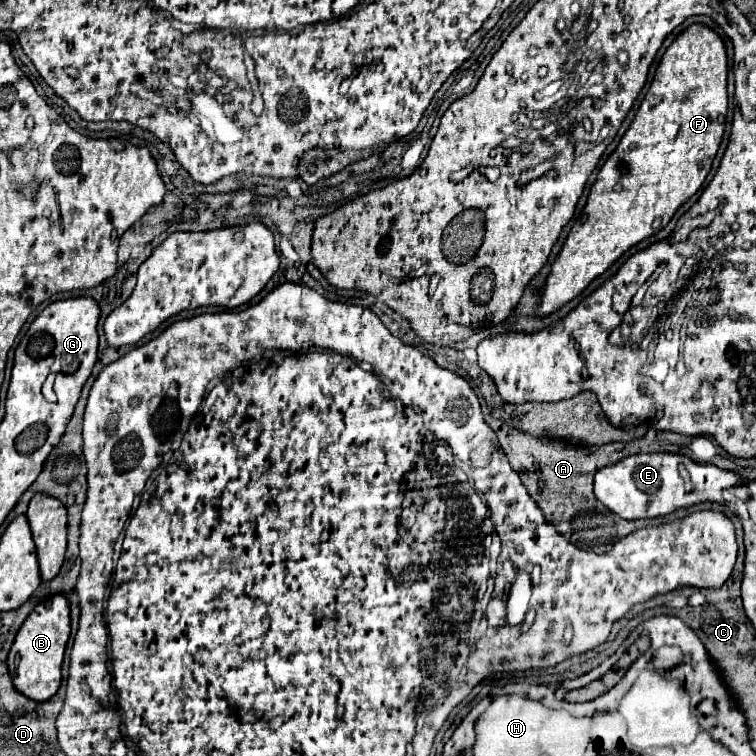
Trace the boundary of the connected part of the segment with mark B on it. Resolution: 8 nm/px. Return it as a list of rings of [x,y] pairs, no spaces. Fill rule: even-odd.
[[[55,594],[47,600],[41,600],[35,610],[27,616],[17,638],[11,646],[7,664],[15,688],[31,700],[45,702],[57,694],[61,686],[61,664],[65,646],[71,632],[71,608],[69,600],[63,594]]]

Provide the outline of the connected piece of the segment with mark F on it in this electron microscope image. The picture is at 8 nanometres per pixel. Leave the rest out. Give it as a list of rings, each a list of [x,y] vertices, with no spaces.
[[[691,24],[675,42],[665,50],[655,78],[637,108],[637,114],[623,134],[615,152],[607,158],[599,170],[597,180],[591,186],[583,214],[573,224],[567,240],[551,264],[551,272],[545,280],[545,288],[535,312],[537,318],[547,318],[549,314],[563,308],[575,296],[579,296],[587,286],[589,278],[603,274],[615,260],[621,258],[637,242],[657,234],[669,224],[677,208],[687,202],[705,182],[713,158],[719,150],[727,116],[727,54],[723,40],[711,28],[703,24]]]

